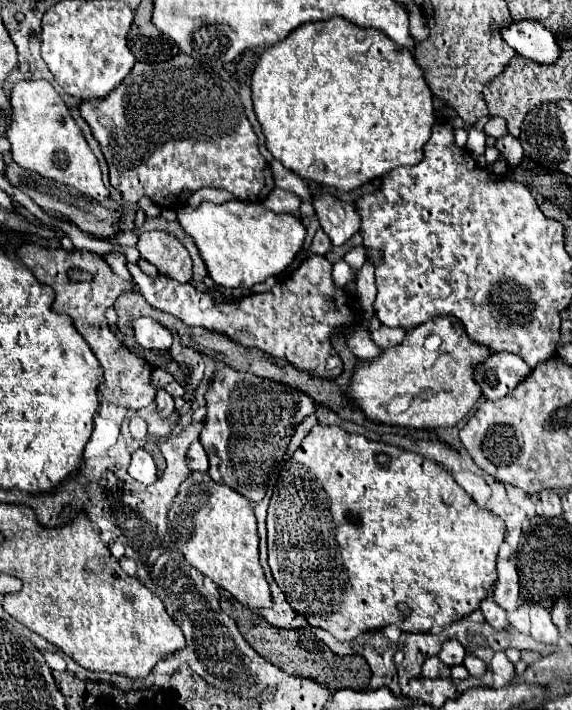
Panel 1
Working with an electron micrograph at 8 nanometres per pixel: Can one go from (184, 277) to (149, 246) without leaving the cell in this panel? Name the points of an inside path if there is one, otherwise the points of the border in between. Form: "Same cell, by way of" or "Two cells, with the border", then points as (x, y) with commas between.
Same cell, by way of (166, 259)

